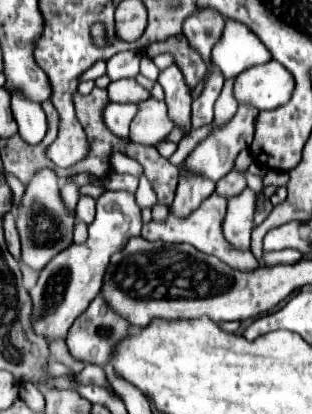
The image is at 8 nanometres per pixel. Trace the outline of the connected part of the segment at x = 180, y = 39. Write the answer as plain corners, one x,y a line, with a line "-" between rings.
173,36
173,38
165,40
165,42
155,42
155,44
151,44
149,48
145,48
145,52
147,52
149,56
157,56
157,54
161,54
161,52
173,54
175,64
181,68
181,72
183,72
183,76
185,76
185,82
187,82
191,88
195,88
197,80
201,80
203,74
205,74
205,70
207,70
207,64
205,64
205,62
199,58
199,54
189,46
189,42
187,42
185,36

